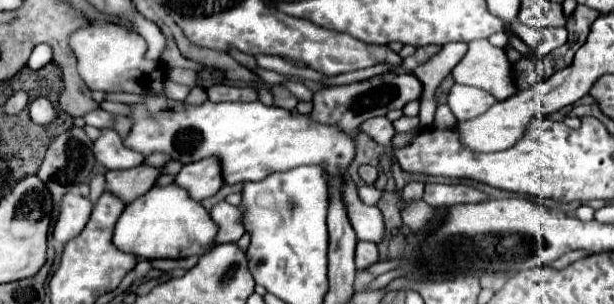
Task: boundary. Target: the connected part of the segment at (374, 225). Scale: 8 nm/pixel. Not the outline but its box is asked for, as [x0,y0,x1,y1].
[344,177,384,243]

